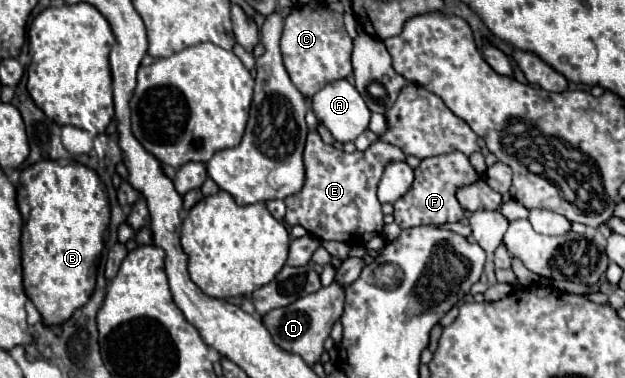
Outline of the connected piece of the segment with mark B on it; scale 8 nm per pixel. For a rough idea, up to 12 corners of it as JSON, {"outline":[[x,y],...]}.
{"outline":[[21,172],[25,294],[45,326],[95,288],[109,202],[97,172]]}

